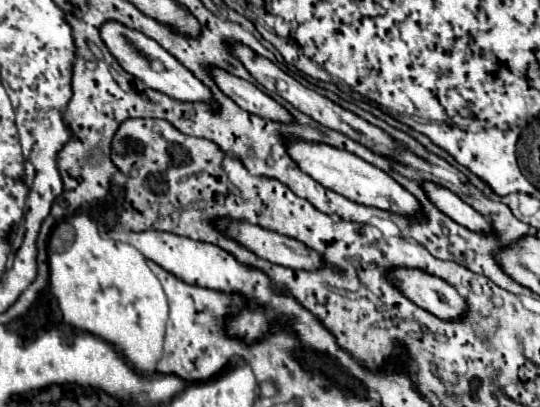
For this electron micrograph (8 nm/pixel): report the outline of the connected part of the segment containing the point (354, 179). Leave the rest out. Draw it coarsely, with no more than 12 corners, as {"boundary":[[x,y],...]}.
{"boundary":[[298,138],[302,172],[352,202],[420,214],[386,172],[352,152]]}

